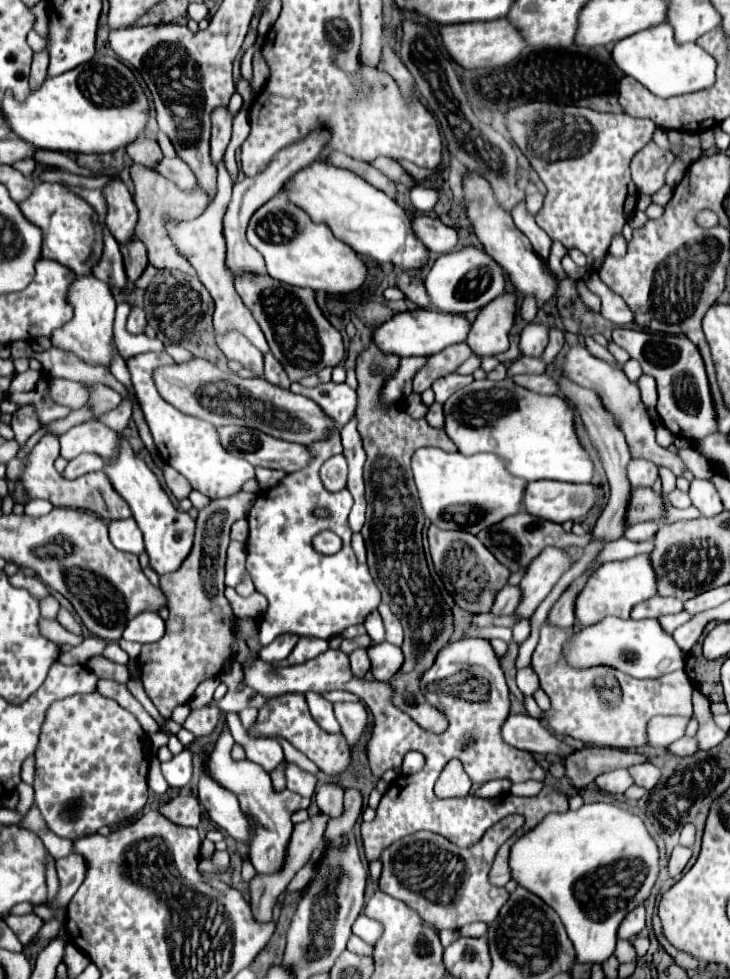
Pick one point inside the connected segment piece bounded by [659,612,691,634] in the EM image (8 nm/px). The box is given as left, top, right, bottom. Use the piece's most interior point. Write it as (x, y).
(668, 623)

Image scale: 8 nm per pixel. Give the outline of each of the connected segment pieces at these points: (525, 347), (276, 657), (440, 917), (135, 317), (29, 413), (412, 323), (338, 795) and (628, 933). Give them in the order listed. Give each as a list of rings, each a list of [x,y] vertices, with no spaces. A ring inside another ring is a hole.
[[[541,324],[525,326],[525,330],[521,332],[521,340],[519,340],[521,354],[539,358],[545,346],[547,346],[547,326],[541,326]]]
[[[283,634],[277,636],[269,646],[265,646],[259,654],[265,662],[281,662],[285,660],[285,656],[289,656],[289,652],[293,650],[293,646],[297,644],[299,638],[295,638],[293,634]]]
[[[507,816],[491,826],[483,838],[469,848],[459,848],[435,832],[415,832],[405,836],[383,852],[379,888],[391,898],[405,902],[435,930],[459,930],[471,922],[491,924],[507,902],[509,892],[505,888],[491,886],[487,874],[499,846],[521,826],[523,816]]]
[[[133,306],[133,308],[131,308],[131,314],[129,314],[129,320],[127,320],[127,330],[139,334],[139,332],[145,330],[145,326],[147,326],[147,320],[145,320],[143,308]]]
[[[29,404],[29,406],[21,406],[21,408],[13,414],[11,428],[13,428],[13,432],[15,432],[17,444],[23,448],[25,442],[41,428],[41,422],[39,422],[39,418],[37,418],[35,408],[33,408],[31,404]]]
[[[417,308],[417,310],[407,310],[401,314],[395,314],[391,320],[383,322],[373,332],[371,338],[373,338],[375,346],[385,354],[395,354],[401,358],[403,356],[431,356],[451,344],[465,342],[467,330],[469,330],[469,322],[463,316],[445,314],[445,312],[431,310],[431,308]]]
[[[319,784],[315,802],[323,814],[329,818],[339,818],[343,814],[343,788],[335,784]]]
[[[637,906],[633,912],[629,912],[629,914],[623,918],[617,936],[619,936],[621,940],[631,940],[631,938],[637,936],[643,928],[645,928],[645,906]]]

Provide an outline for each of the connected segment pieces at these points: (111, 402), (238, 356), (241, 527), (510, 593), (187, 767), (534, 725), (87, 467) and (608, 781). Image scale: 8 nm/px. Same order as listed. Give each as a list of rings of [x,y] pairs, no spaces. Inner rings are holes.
[[[95,382],[95,384],[83,384],[87,390],[89,390],[89,408],[93,412],[93,418],[99,420],[103,414],[107,414],[109,410],[117,408],[121,404],[121,396],[111,390],[109,386],[101,384],[101,382]]]
[[[237,330],[217,334],[217,346],[229,360],[241,362],[245,368],[253,370],[257,376],[263,374],[263,354]]]
[[[246,518],[237,520],[231,527],[230,538],[233,540],[239,540],[239,542],[245,542],[248,538],[249,527]]]
[[[507,584],[507,586],[497,594],[497,598],[495,598],[493,614],[497,614],[497,616],[513,614],[515,608],[519,606],[519,602],[521,602],[521,588]]]
[[[189,750],[173,756],[169,762],[161,762],[161,772],[171,788],[185,786],[193,776],[193,756]]]
[[[511,714],[503,724],[501,734],[507,744],[533,754],[553,754],[565,758],[575,752],[575,748],[553,736],[537,718],[523,714]]]
[[[83,454],[83,456],[77,456],[75,460],[71,460],[67,464],[67,468],[61,472],[61,476],[67,480],[75,480],[75,478],[95,472],[95,470],[103,470],[103,458],[93,456],[93,454]]]
[[[611,770],[595,778],[595,784],[601,792],[611,796],[621,796],[631,786],[631,776],[627,770]]]

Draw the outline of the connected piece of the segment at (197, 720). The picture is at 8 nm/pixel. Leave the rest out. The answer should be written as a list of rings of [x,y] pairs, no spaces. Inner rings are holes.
[[[207,706],[207,708],[193,710],[181,726],[193,732],[195,736],[209,736],[217,722],[219,722],[219,709],[215,706]]]

